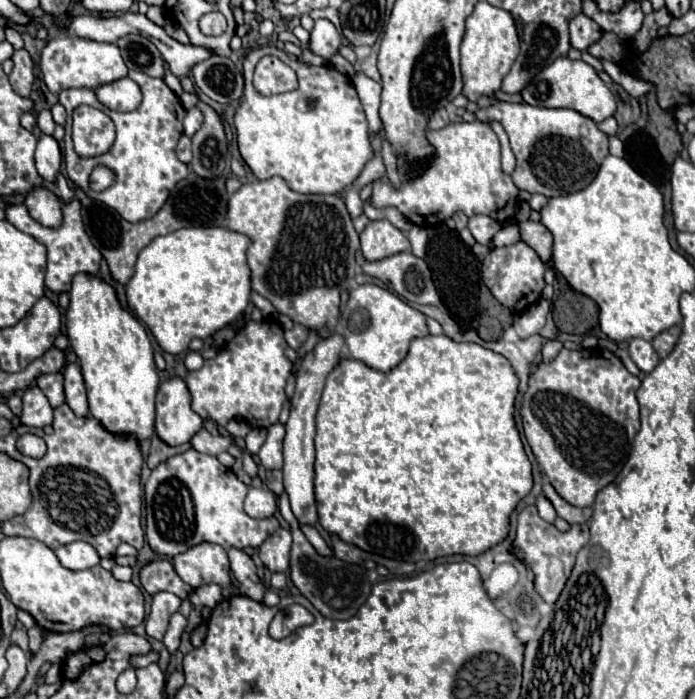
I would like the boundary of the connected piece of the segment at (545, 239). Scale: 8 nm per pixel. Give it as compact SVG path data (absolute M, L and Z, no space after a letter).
M523 221L519 225L521 229L521 239L533 247L537 251L537 255L543 259L543 263L547 265L547 281L553 283L553 275L555 275L555 269L553 269L553 261L551 261L551 251L553 251L553 235L551 231L539 223L539 221Z

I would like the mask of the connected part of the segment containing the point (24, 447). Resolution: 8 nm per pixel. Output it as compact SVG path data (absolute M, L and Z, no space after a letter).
M31 433L21 435L19 441L17 441L17 447L21 449L21 453L25 453L29 457L43 457L45 451L47 451L45 441L41 437L37 437L37 435L31 435Z

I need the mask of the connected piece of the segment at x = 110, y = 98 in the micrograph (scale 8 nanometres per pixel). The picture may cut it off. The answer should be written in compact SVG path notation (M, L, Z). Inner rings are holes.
M123 77L119 81L97 87L95 95L105 107L109 107L113 111L133 111L139 107L139 103L143 99L139 85L129 77Z

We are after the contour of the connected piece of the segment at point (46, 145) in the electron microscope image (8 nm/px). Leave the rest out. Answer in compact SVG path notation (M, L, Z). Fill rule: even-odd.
M49 135L39 137L37 151L35 151L35 163L37 163L39 175L45 181L49 181L49 183L57 181L57 175L61 169L61 149L53 137L49 137Z

